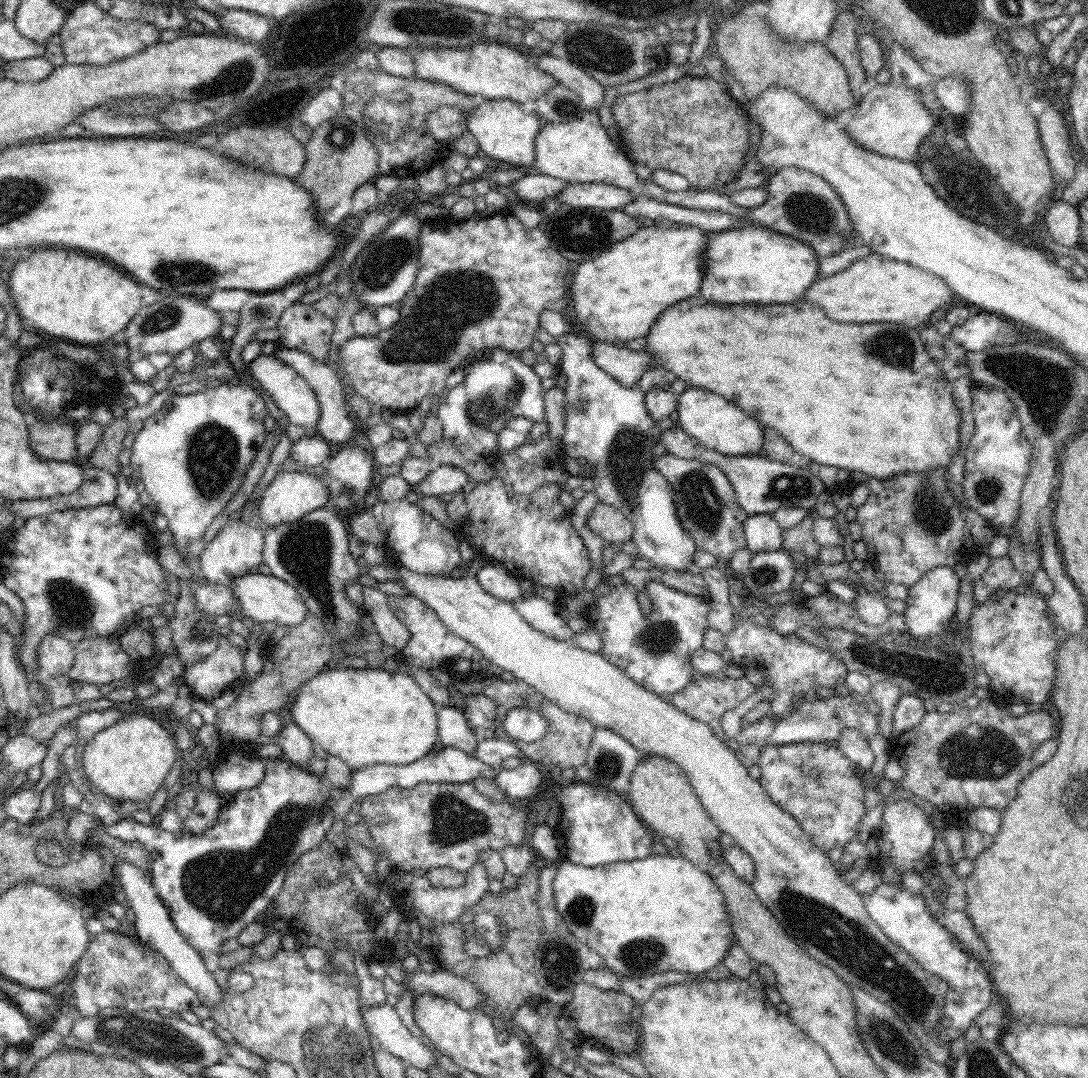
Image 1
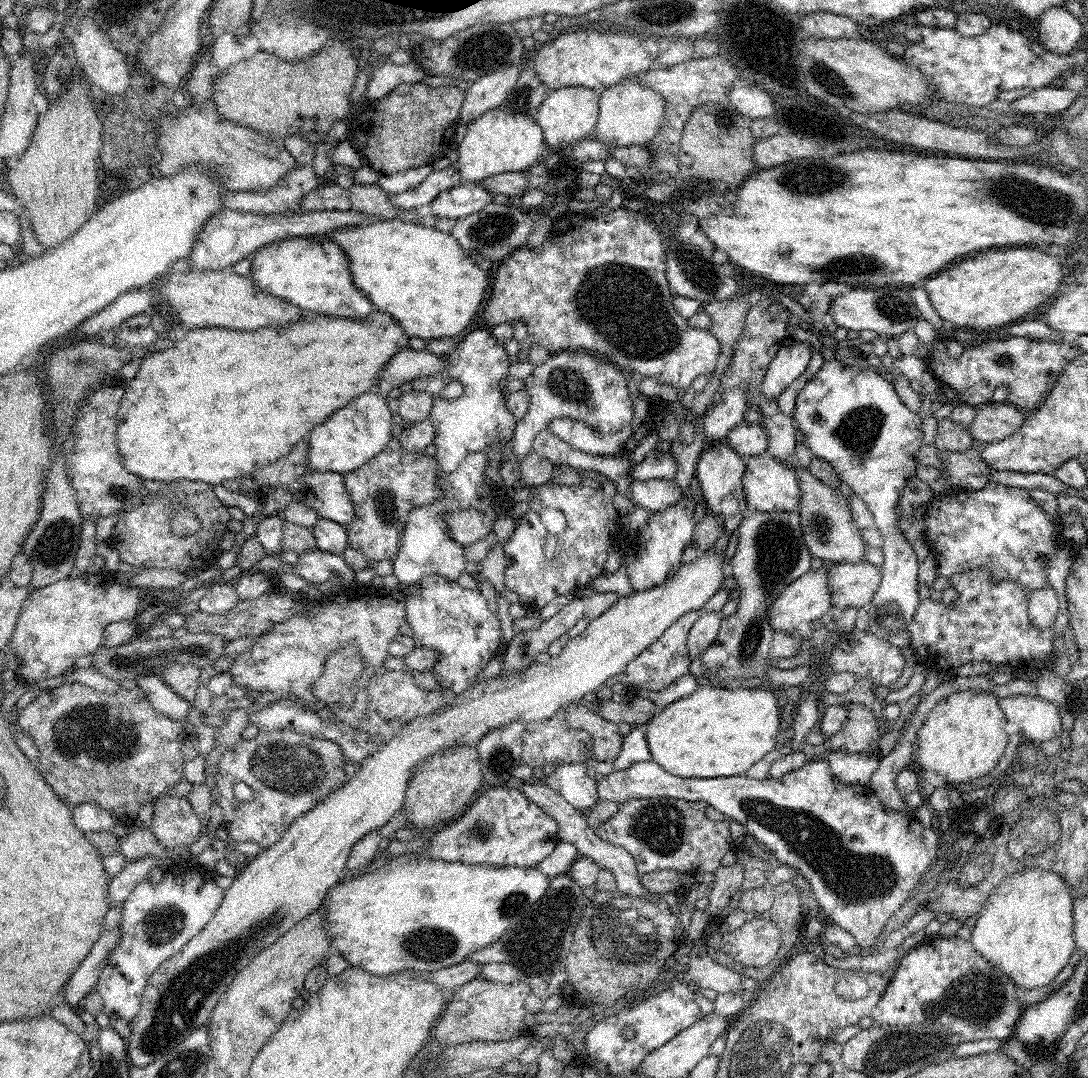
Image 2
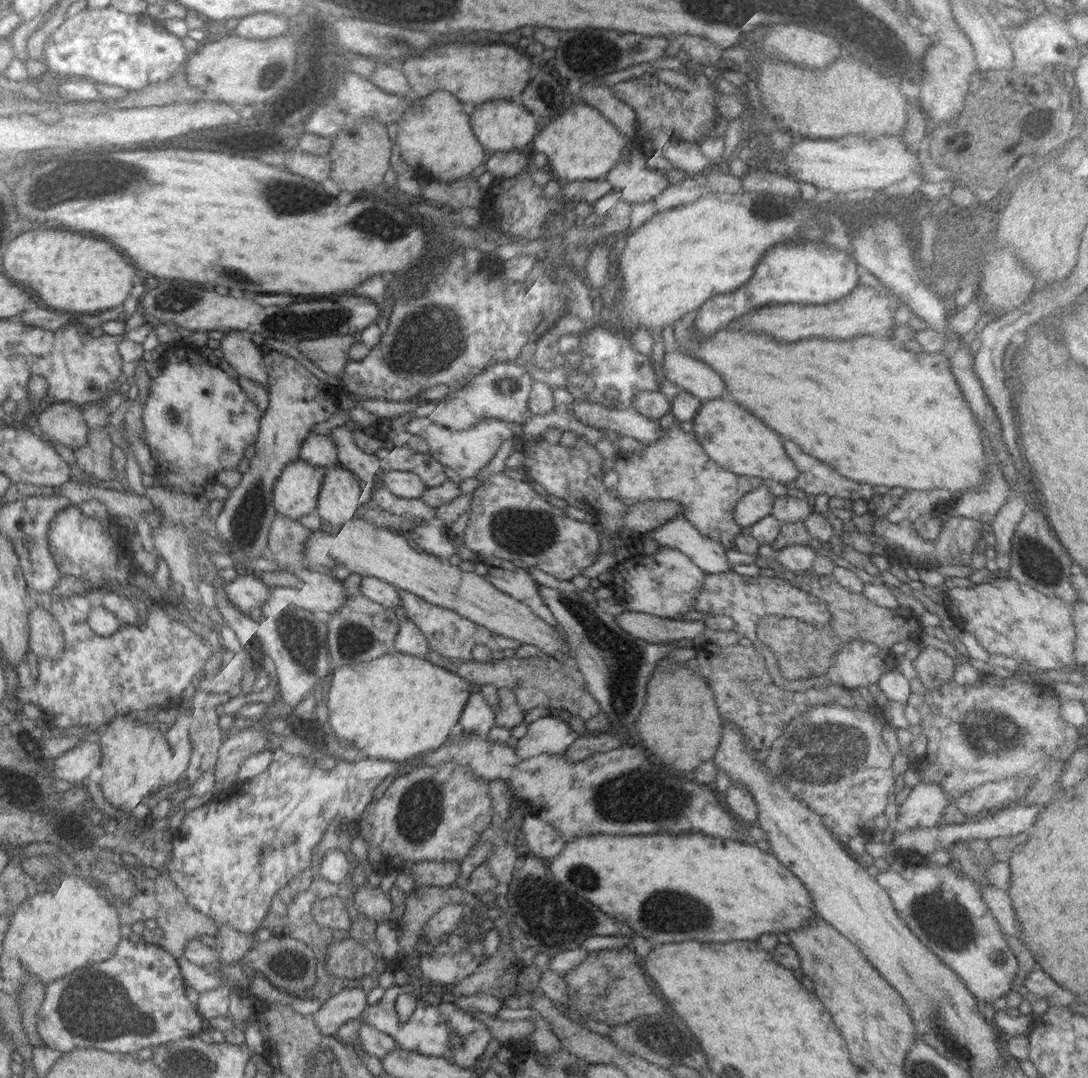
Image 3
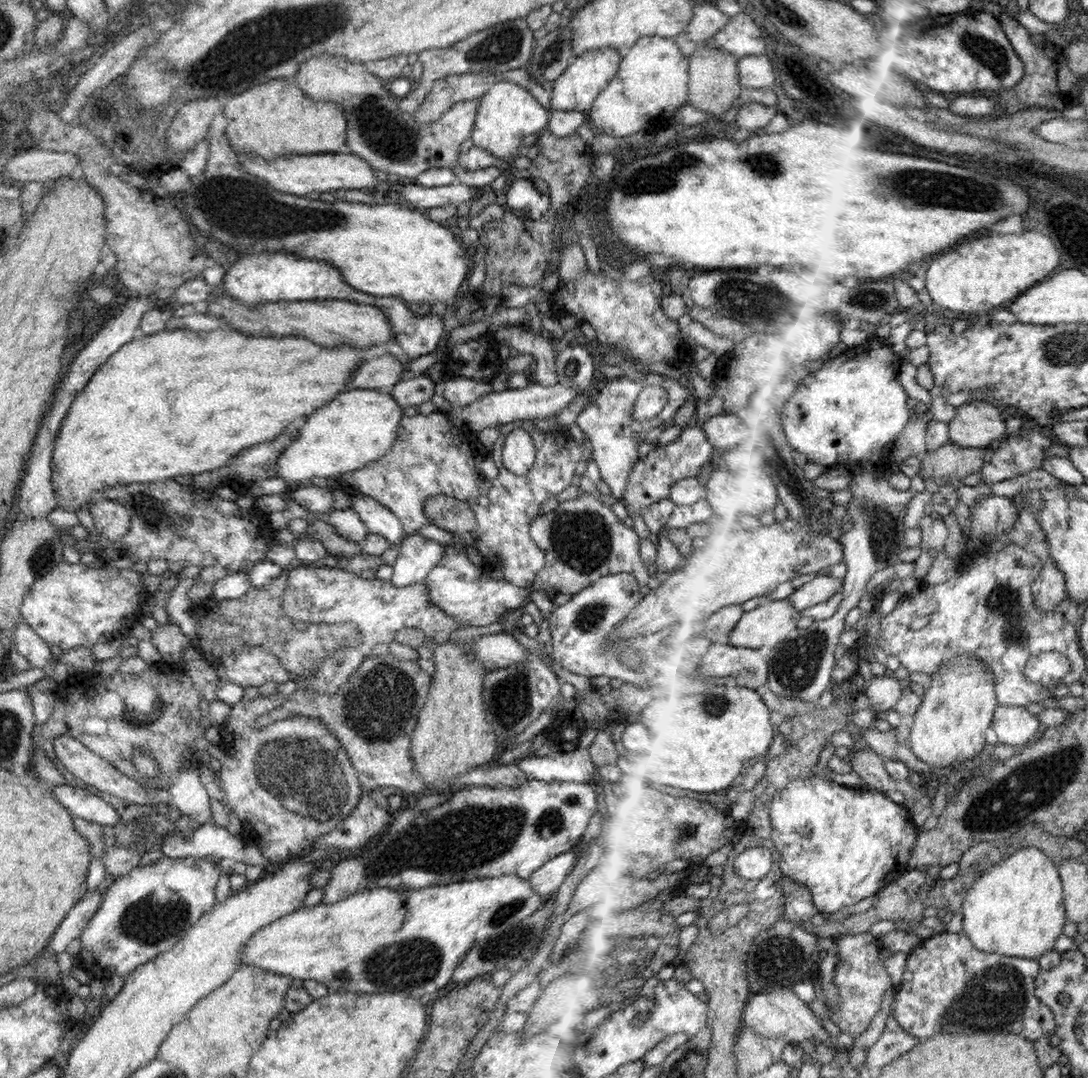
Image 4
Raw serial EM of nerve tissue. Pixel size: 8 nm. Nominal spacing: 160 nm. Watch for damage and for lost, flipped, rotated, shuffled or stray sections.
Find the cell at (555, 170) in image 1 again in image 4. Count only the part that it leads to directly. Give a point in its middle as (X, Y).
(504, 116)

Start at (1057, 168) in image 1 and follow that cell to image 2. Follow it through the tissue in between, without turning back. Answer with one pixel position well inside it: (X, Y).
(19, 116)

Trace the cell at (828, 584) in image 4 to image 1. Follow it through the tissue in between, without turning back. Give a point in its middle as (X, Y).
(215, 600)

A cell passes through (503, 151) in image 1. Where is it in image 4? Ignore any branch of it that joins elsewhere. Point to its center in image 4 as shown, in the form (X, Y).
(577, 87)

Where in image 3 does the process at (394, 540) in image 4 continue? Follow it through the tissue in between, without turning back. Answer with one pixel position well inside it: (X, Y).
(757, 504)

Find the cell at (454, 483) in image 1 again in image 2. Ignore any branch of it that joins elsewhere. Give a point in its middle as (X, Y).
(653, 496)

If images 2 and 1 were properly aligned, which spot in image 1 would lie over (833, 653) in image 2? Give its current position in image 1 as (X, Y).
(259, 653)

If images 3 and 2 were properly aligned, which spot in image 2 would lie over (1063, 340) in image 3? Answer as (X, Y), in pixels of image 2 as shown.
(32, 334)

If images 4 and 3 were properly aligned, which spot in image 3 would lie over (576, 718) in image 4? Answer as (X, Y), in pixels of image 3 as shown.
(541, 685)

